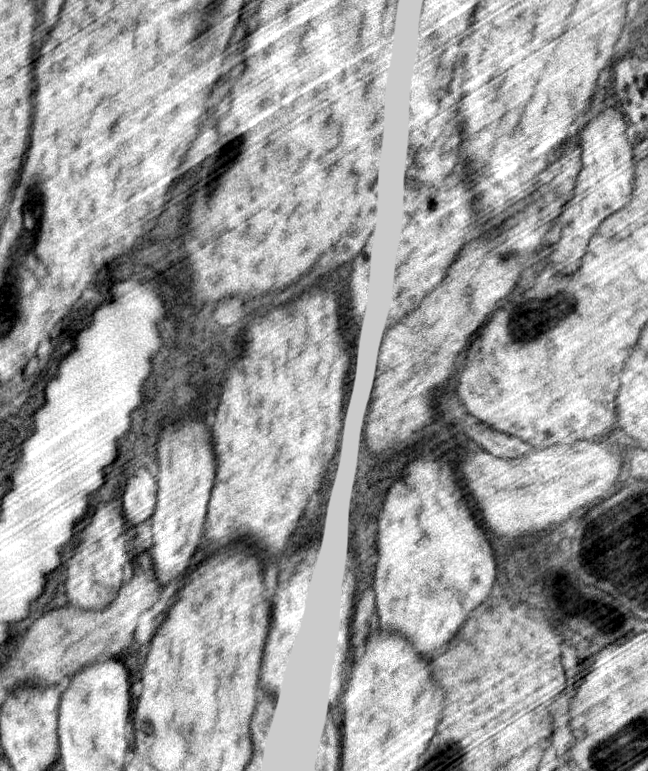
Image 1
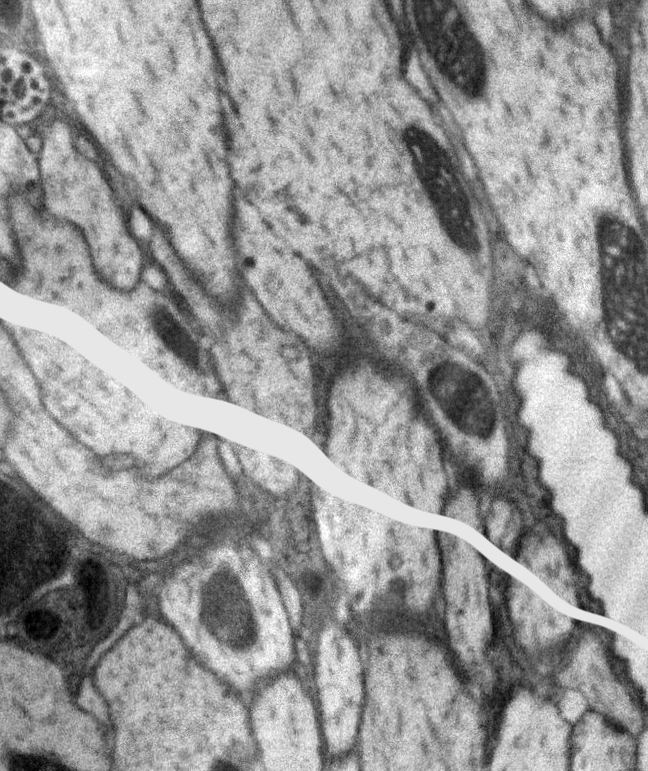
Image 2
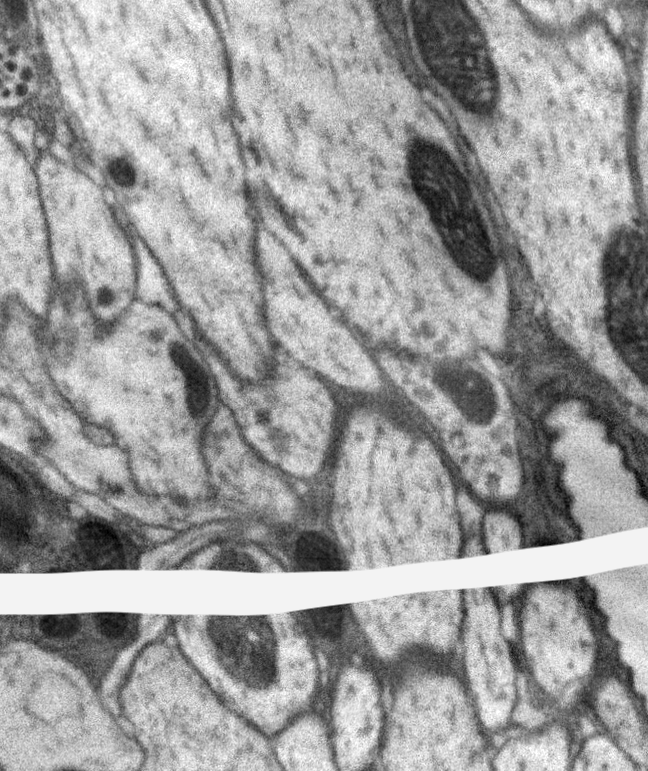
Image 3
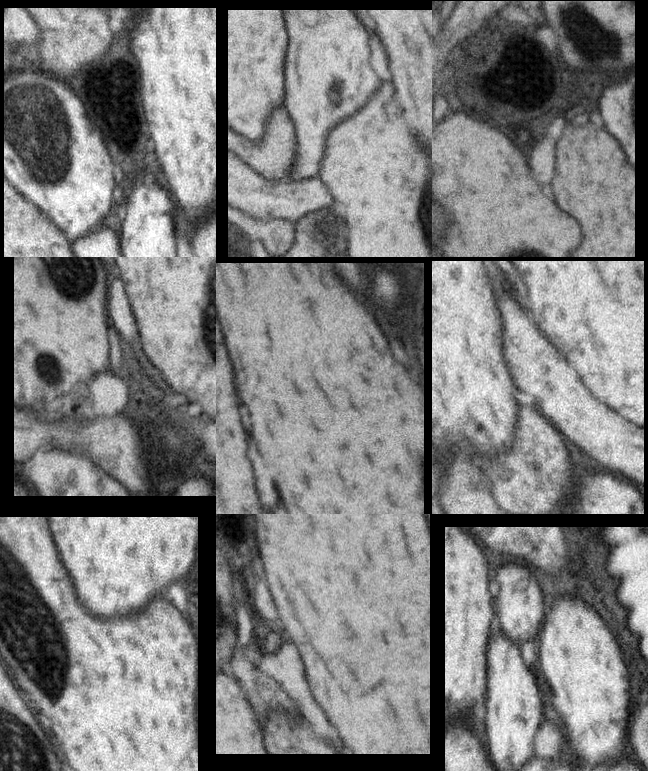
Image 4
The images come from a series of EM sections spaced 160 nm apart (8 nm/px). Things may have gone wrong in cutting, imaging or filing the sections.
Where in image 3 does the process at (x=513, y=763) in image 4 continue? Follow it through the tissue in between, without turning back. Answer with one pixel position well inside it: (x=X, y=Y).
(x=490, y=668)

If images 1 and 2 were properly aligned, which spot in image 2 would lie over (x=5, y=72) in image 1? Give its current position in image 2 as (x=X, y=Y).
(x=637, y=65)

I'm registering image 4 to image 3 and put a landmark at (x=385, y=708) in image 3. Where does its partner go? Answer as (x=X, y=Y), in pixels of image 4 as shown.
(x=172, y=198)

